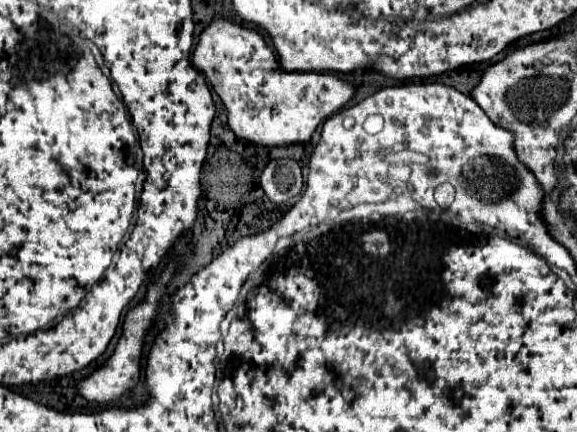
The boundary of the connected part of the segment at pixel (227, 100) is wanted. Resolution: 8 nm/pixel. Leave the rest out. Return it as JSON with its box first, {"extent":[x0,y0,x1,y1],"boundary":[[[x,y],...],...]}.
{"extent":[193,16,353,146],"boundary":[[[221,16],[203,30],[193,52],[193,64],[223,100],[235,136],[257,146],[309,142],[315,128],[353,96],[353,86],[337,76],[285,72],[259,32],[245,30]]]}

